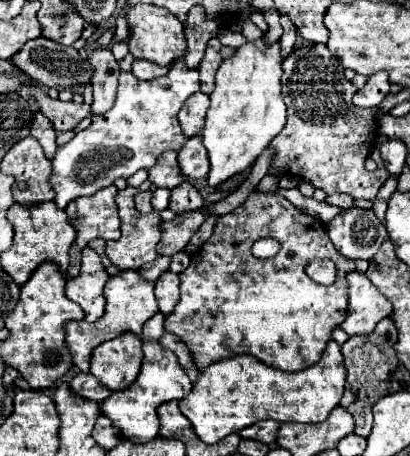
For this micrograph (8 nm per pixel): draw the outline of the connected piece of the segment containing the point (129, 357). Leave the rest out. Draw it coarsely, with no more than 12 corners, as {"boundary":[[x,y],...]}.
{"boundary":[[121,334],[93,350],[91,374],[109,390],[135,382],[141,338]]}

